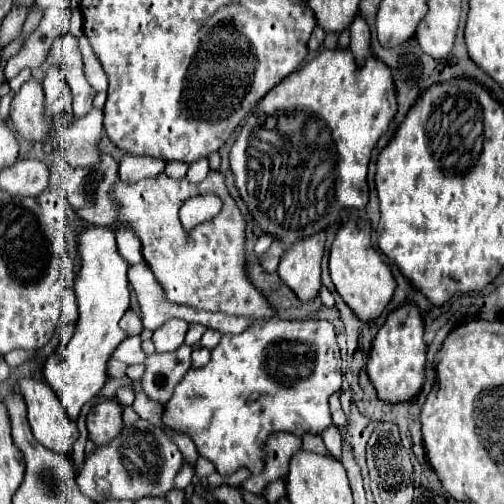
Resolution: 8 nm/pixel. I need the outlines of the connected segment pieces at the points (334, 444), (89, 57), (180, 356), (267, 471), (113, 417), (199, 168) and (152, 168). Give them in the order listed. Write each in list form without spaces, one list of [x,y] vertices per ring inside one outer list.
[[[331,425],[331,427],[327,427],[327,429],[321,433],[321,437],[323,437],[329,453],[331,453],[335,459],[341,459],[341,431],[339,431],[335,425]]]
[[[79,37],[79,51],[81,51],[81,59],[83,59],[83,67],[85,67],[85,75],[87,81],[91,83],[91,87],[95,91],[105,91],[107,89],[107,75],[91,47],[91,43],[87,41],[87,37]]]
[[[183,343],[175,351],[153,353],[153,355],[147,355],[145,359],[145,373],[141,377],[143,389],[151,399],[159,401],[163,407],[171,399],[175,385],[191,369],[189,353],[191,353],[191,347]]]
[[[273,435],[267,443],[267,453],[265,453],[265,469],[257,477],[249,477],[241,483],[241,489],[249,493],[263,493],[265,487],[281,477],[287,477],[289,471],[289,461],[293,453],[301,449],[301,437],[295,435]]]
[[[107,399],[95,405],[87,415],[87,429],[89,439],[95,445],[107,445],[111,439],[115,439],[115,435],[123,431],[121,405],[115,399]]]
[[[201,159],[201,161],[193,163],[193,165],[189,165],[187,181],[191,181],[191,183],[201,183],[201,181],[207,177],[207,173],[209,173],[209,163],[207,163],[207,159]]]
[[[125,155],[119,163],[119,175],[127,183],[137,183],[147,177],[163,173],[163,159],[151,159],[149,155]]]

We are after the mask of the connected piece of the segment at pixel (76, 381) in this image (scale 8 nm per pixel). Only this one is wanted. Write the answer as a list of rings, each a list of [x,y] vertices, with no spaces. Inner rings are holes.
[[[87,225],[79,235],[81,271],[75,277],[75,297],[79,307],[79,319],[71,341],[63,347],[61,355],[51,355],[43,365],[45,381],[53,387],[63,401],[69,419],[77,419],[83,405],[93,399],[107,381],[107,361],[117,345],[125,339],[125,331],[119,327],[119,319],[129,309],[129,285],[127,263],[117,251],[115,235],[107,227]]]

